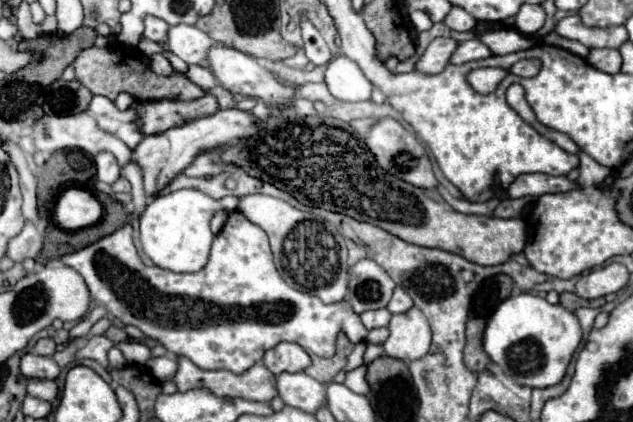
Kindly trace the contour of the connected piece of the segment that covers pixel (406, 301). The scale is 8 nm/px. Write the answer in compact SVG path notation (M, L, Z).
M396 286L396 290L394 290L394 294L392 294L392 300L388 302L388 310L392 312L392 314L400 314L400 312L406 312L408 308L412 308L412 298L408 296L408 292L404 290L404 288L400 288L400 286Z

